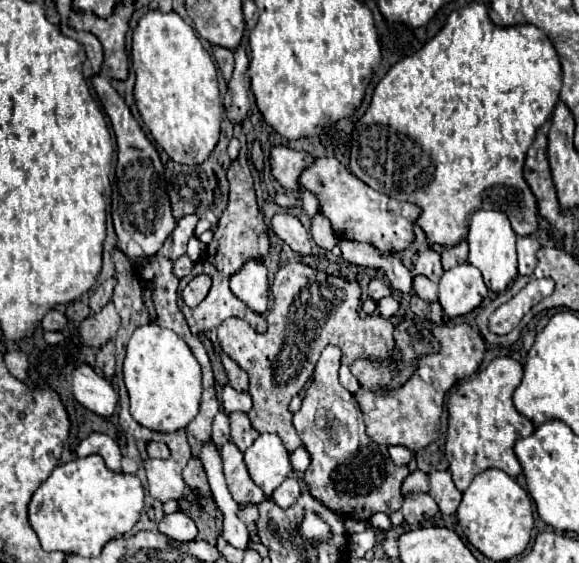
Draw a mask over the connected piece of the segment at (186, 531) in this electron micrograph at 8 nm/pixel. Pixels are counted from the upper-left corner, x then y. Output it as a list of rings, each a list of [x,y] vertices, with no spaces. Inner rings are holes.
[[[174,512],[174,514],[166,514],[160,524],[158,530],[178,542],[190,542],[196,538],[196,524],[184,514],[184,512]]]

